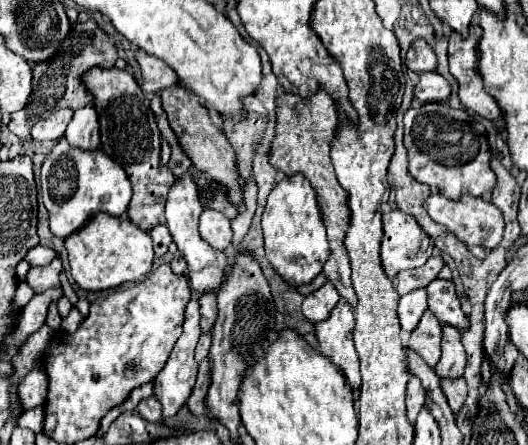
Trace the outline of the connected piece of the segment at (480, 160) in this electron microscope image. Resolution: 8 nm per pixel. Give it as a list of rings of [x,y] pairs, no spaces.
[[[437,72],[419,74],[415,86],[415,98],[423,104],[421,108],[409,108],[405,114],[405,148],[409,154],[409,174],[427,184],[433,190],[441,190],[449,198],[461,194],[483,196],[495,186],[495,174],[489,168],[491,150],[487,142],[485,126],[467,110],[453,110],[441,100],[449,98],[449,82]]]

